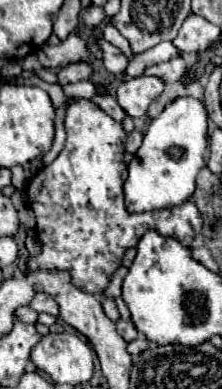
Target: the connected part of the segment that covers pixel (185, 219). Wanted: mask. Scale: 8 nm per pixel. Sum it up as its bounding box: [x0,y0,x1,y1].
[26,100,202,296]

